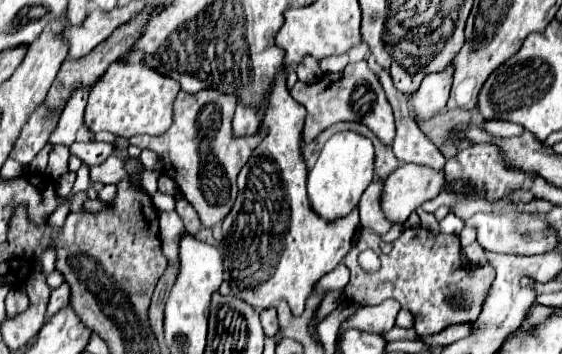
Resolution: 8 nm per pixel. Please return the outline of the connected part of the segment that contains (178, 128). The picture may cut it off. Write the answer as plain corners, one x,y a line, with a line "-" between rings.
202,89
196,95
180,91
174,101
176,119
172,127
162,135
136,135
130,145
154,151
162,161
162,173
176,181
186,201
196,209
202,227
214,227
230,213
238,187
236,177
250,159
256,145
268,135
266,129
258,129
252,135
236,137
232,133
232,117
236,107
236,95
220,93
216,89

